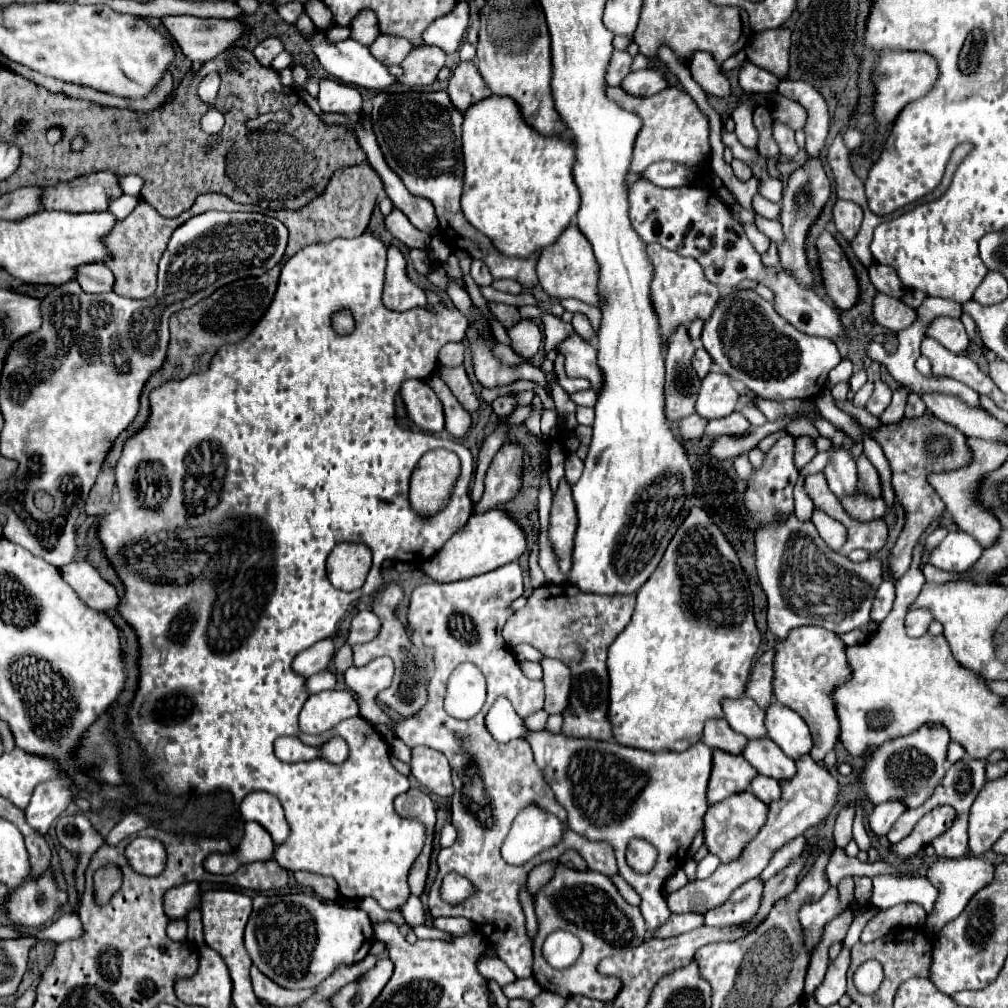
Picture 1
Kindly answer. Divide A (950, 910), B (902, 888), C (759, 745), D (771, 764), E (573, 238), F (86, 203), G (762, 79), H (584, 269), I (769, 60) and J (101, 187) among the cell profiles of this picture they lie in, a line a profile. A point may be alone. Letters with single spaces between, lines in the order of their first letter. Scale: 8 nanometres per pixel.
A
B
C D
E H
F J
G
I

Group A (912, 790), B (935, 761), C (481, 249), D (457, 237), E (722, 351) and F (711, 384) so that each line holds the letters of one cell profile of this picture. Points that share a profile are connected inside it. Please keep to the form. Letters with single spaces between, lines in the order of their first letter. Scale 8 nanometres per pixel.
A B
C D
E
F

